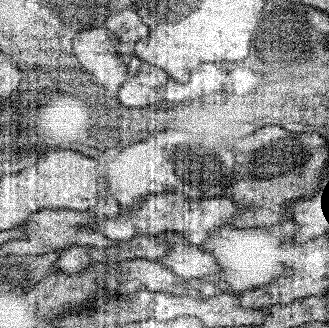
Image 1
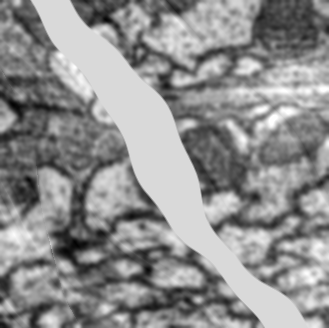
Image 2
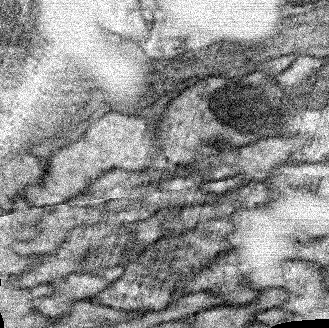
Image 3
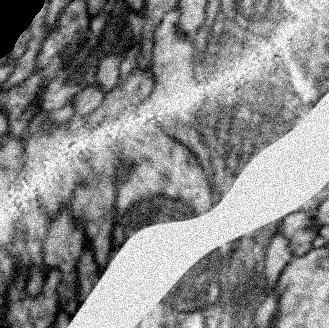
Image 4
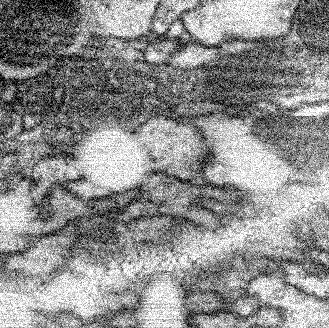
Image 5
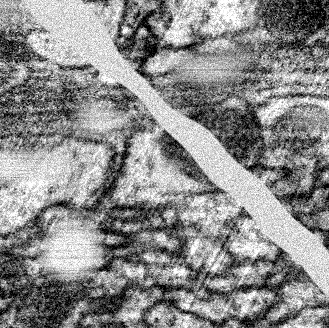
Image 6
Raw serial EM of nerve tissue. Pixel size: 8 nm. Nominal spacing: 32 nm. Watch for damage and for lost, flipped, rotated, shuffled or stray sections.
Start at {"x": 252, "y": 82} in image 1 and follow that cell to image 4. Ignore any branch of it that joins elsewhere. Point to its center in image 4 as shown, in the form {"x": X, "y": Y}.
{"x": 265, "y": 311}

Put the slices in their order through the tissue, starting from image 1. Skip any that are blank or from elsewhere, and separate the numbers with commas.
1, 2, 3, 4, 6, 5

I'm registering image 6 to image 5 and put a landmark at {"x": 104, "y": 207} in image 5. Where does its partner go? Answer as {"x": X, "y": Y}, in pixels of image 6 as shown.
{"x": 9, "y": 244}

